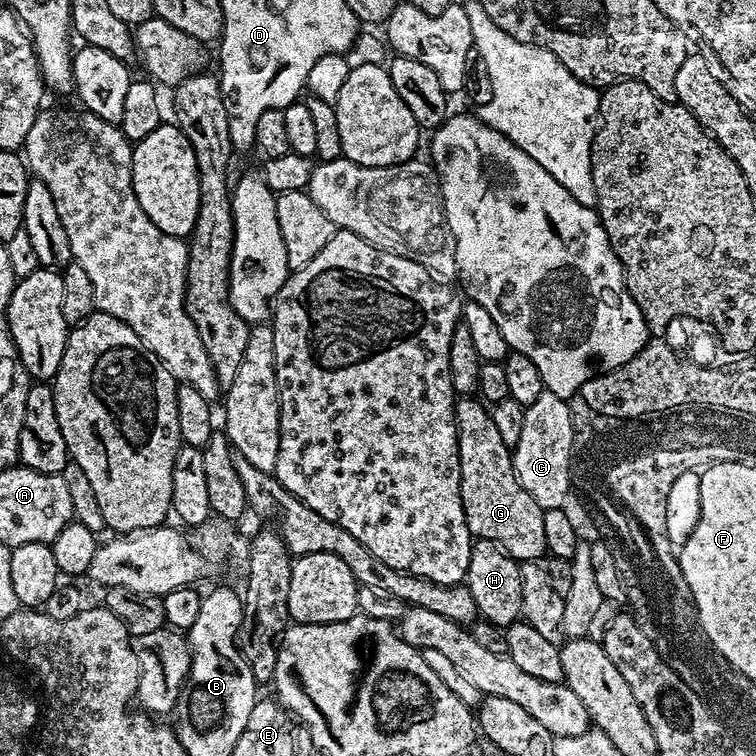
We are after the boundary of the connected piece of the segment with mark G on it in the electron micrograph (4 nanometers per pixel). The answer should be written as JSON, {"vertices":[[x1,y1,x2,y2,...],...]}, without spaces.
{"vertices":[[460,398,456,401,456,429,458,430,458,458,460,459,460,493,462,510,466,514,466,526,476,540,489,540,501,548,507,556,518,562,536,562,547,553,546,533,542,526,544,509,526,494,518,482,512,465,512,449,502,442,498,426,494,426,491,411,479,399]]}

